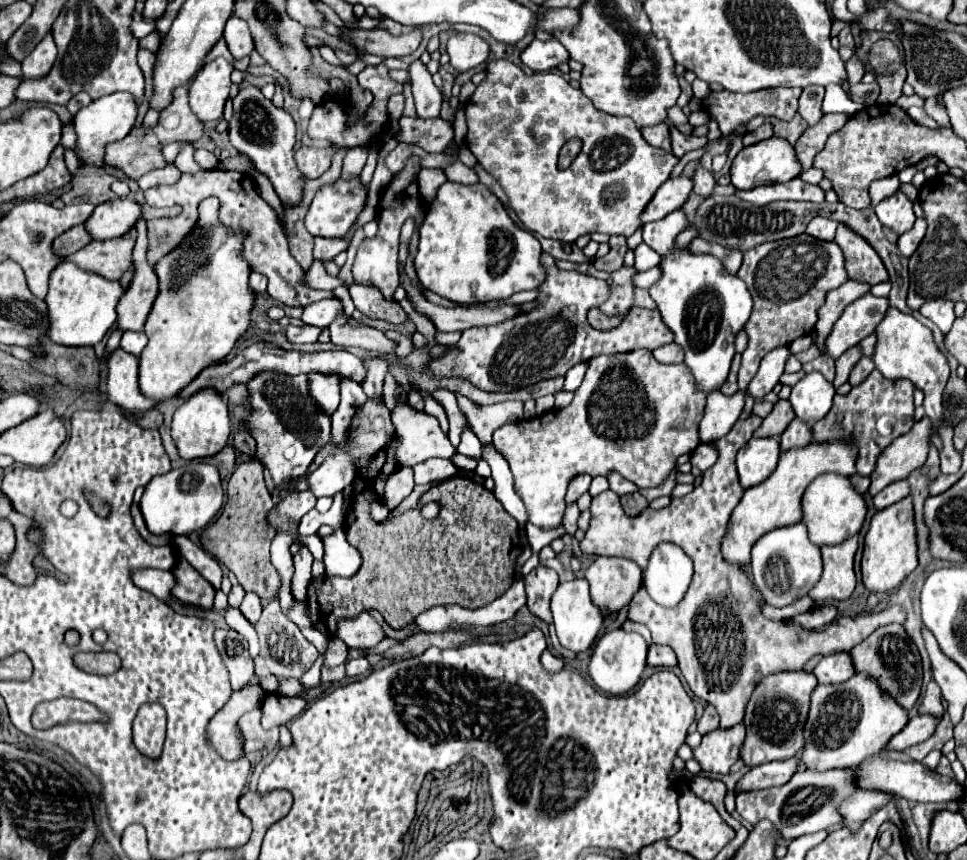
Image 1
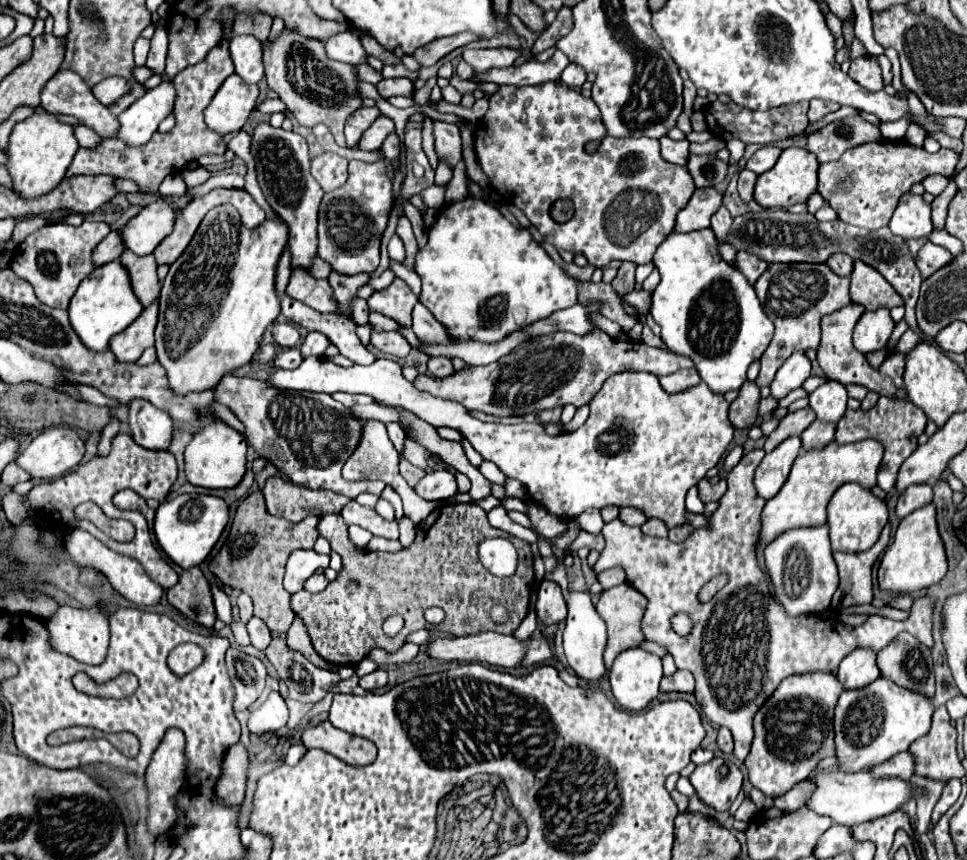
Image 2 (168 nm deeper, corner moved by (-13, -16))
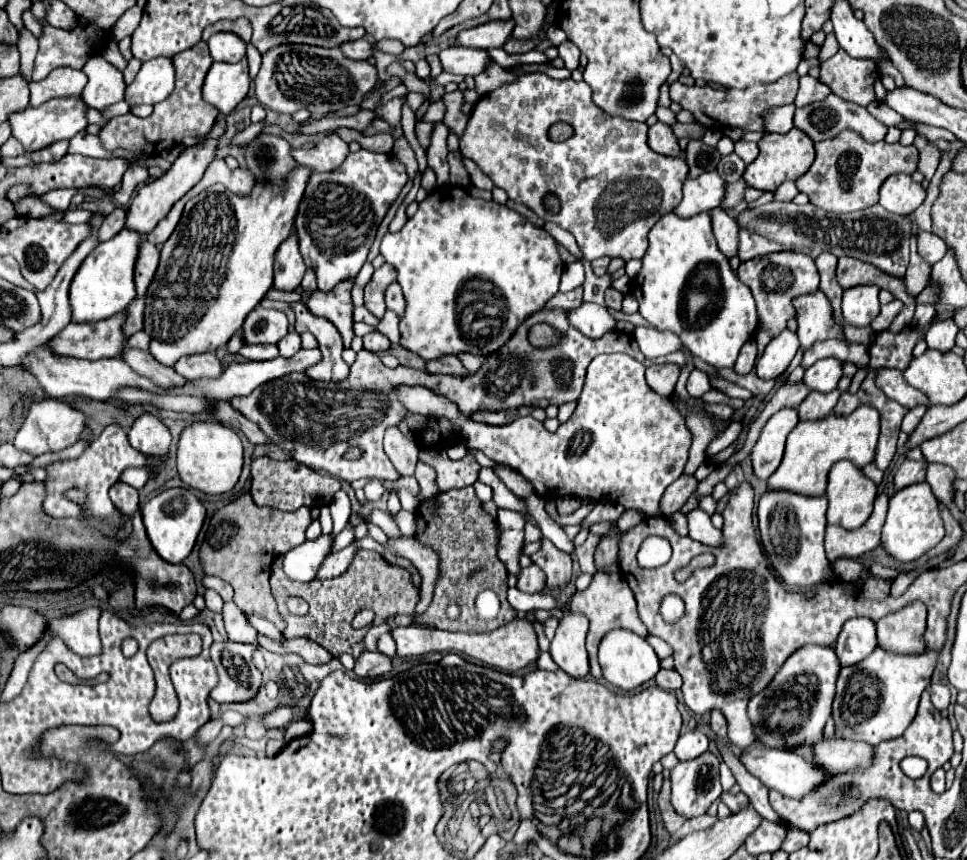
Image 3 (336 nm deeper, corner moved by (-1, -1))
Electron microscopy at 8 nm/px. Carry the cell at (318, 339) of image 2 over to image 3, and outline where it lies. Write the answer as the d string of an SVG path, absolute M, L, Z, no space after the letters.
M291 331L277 345L279 345L281 357L291 357L295 351L301 349L301 335L297 331Z

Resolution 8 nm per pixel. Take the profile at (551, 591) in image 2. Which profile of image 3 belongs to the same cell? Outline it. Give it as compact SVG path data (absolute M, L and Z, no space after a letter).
M537 565L521 569L517 589L523 593L541 593L545 589L545 573Z

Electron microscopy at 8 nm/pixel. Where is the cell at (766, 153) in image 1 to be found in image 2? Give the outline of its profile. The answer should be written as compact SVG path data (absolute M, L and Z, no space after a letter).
M805 148L783 150L777 164L757 178L755 202L763 208L787 208L797 202L805 202L817 190L817 168L819 162Z

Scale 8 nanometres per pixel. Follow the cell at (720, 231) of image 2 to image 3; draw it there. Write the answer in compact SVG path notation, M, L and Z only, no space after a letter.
M715 207L709 211L711 215L711 227L713 227L713 235L717 239L719 249L727 255L733 257L737 253L737 223L733 217L729 217L723 209Z

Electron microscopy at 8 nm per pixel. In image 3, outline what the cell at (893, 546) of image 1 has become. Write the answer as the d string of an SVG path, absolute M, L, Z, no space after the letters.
M927 481L897 491L889 501L889 513L881 535L881 545L889 557L899 563L913 563L943 539L943 521L937 511L937 499Z

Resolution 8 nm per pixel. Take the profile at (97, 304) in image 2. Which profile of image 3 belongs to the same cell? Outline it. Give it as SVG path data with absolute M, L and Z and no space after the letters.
M123 229L113 239L99 243L87 259L81 263L81 269L75 273L69 287L69 303L71 303L71 321L73 323L93 323L103 321L119 311L123 311L135 299L135 283L133 283L133 265L137 259L141 237L129 229Z

